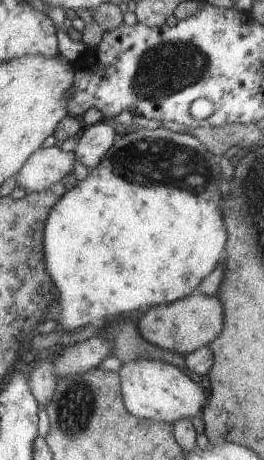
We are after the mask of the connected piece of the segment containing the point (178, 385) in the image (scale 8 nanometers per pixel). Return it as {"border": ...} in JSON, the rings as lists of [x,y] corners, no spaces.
{"border":[[[132,360],[117,371],[121,398],[128,413],[173,424],[178,419],[190,419],[200,413],[204,405],[204,390],[175,365],[154,360]]]}

